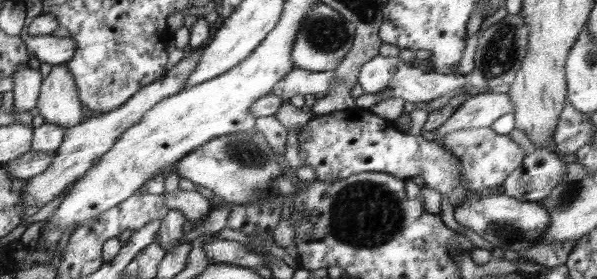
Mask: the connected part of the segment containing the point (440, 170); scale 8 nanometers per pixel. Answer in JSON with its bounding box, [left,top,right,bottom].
[297,106,469,208]

